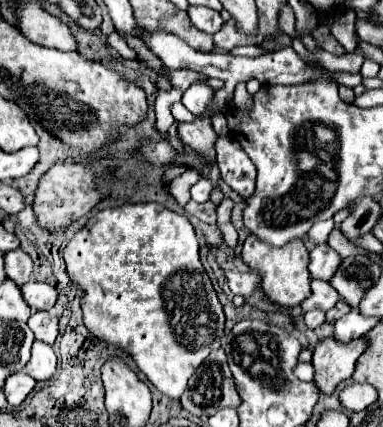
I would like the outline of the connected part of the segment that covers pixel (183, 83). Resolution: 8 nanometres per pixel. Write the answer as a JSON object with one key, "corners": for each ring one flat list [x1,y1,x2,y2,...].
{"corners":[[183,69,183,70,169,70,171,76,173,76,173,86,179,88,179,90,187,90,195,80,205,80,203,74,197,74,197,72]]}

